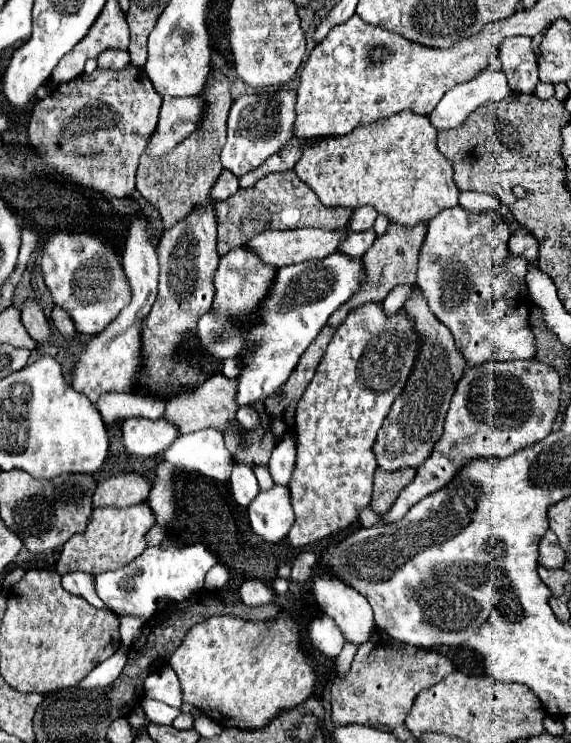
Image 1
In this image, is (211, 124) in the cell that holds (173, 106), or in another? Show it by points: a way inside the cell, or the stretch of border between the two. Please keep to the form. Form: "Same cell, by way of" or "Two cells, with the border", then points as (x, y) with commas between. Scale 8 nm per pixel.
Two cells, with the border (172, 150), (178, 143), (186, 140), (186, 137), (189, 137), (198, 130), (198, 125), (201, 124), (202, 117), (205, 114), (205, 101), (201, 96)

